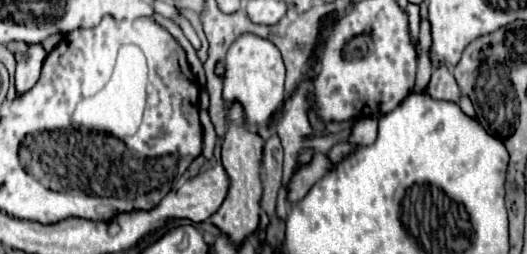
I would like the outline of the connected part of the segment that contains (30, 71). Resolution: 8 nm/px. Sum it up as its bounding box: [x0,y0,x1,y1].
[16,44,46,96]

